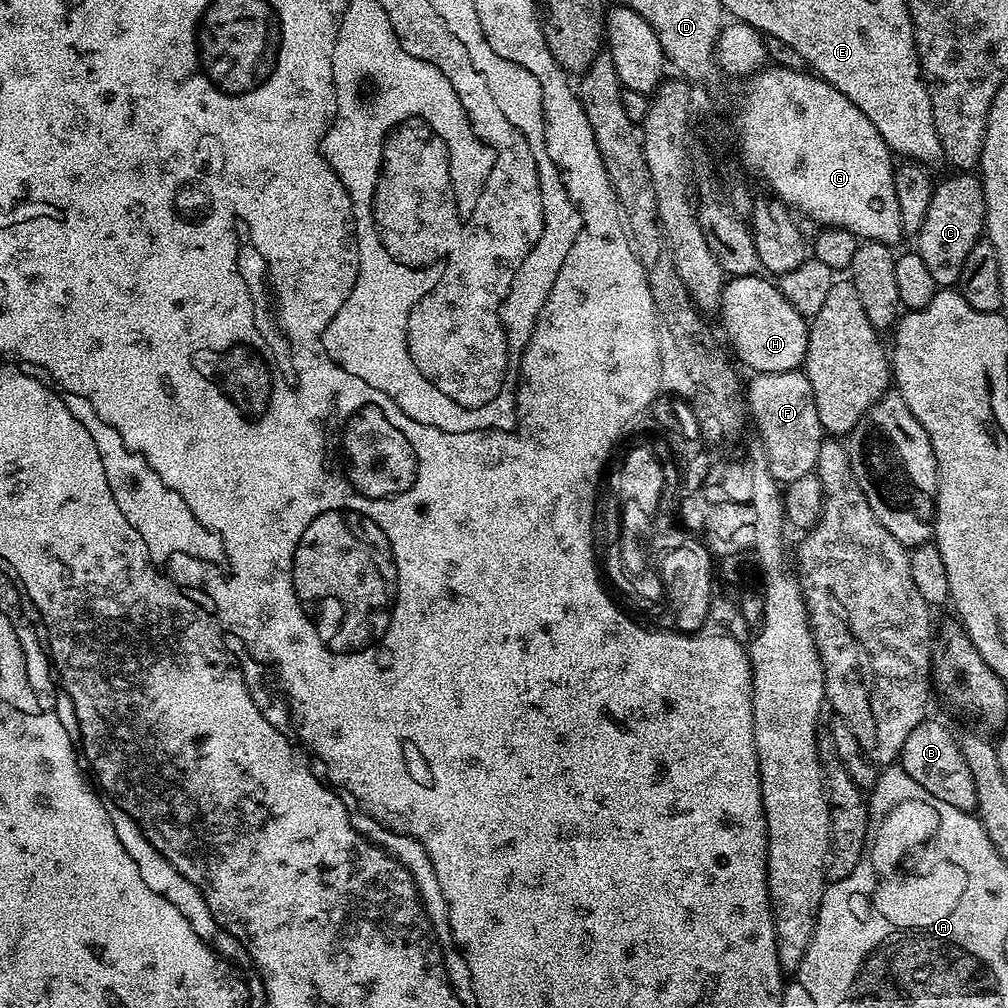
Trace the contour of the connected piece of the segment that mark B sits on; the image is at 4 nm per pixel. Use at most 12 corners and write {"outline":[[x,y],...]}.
{"outline":[[926,718],[899,767],[938,802],[972,812],[974,778],[959,739]]}

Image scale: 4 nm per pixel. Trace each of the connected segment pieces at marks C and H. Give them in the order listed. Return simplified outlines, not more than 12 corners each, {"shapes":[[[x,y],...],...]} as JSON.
{"shapes":[[[979,175],[933,187],[915,252],[944,290],[985,235]],[[760,274],[732,276],[718,315],[753,373],[803,365],[809,321]]]}

